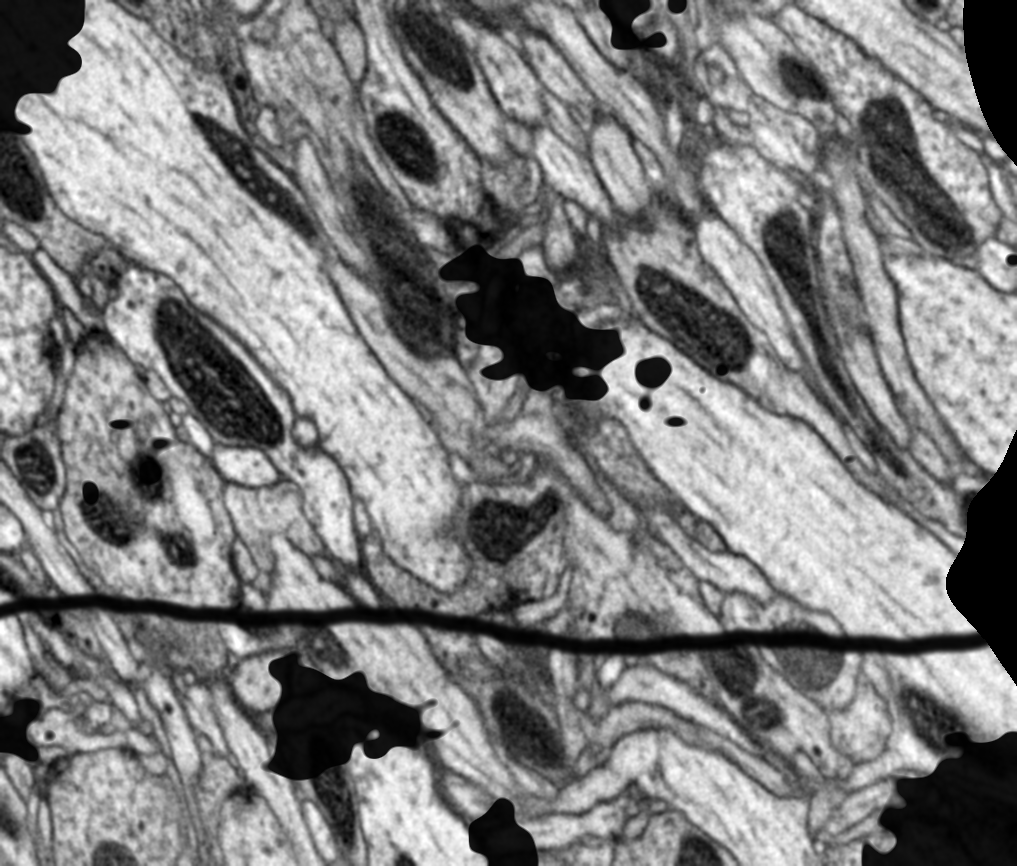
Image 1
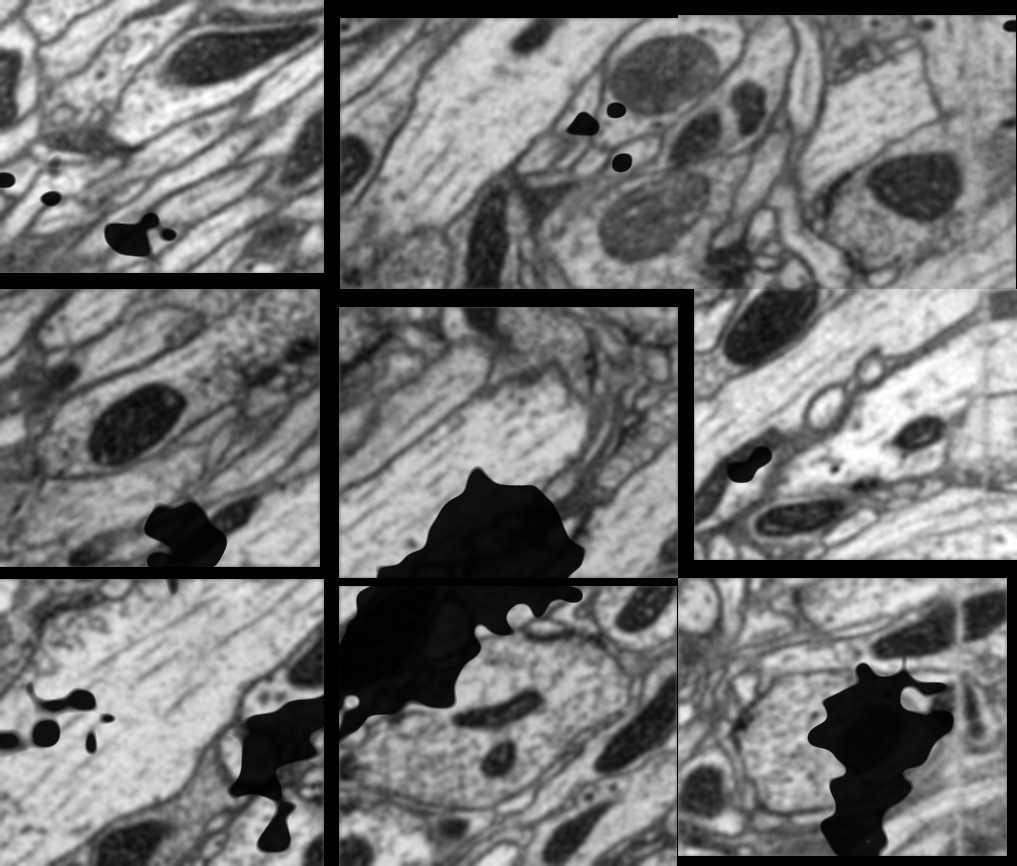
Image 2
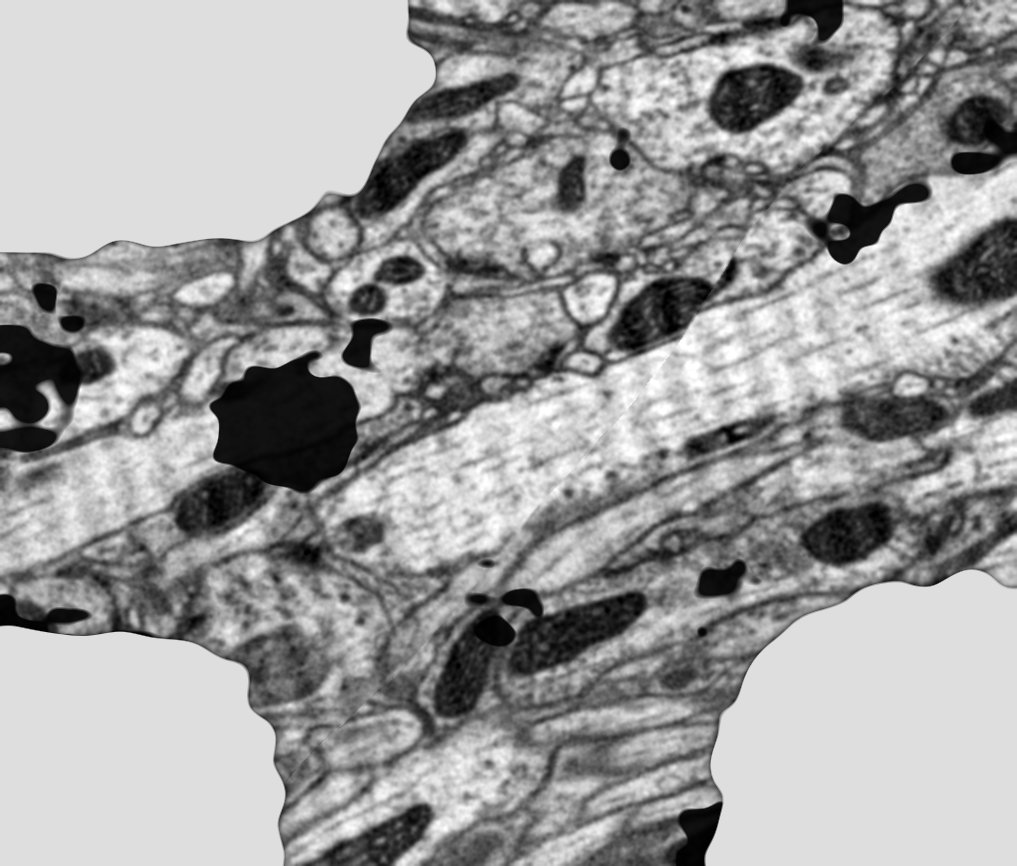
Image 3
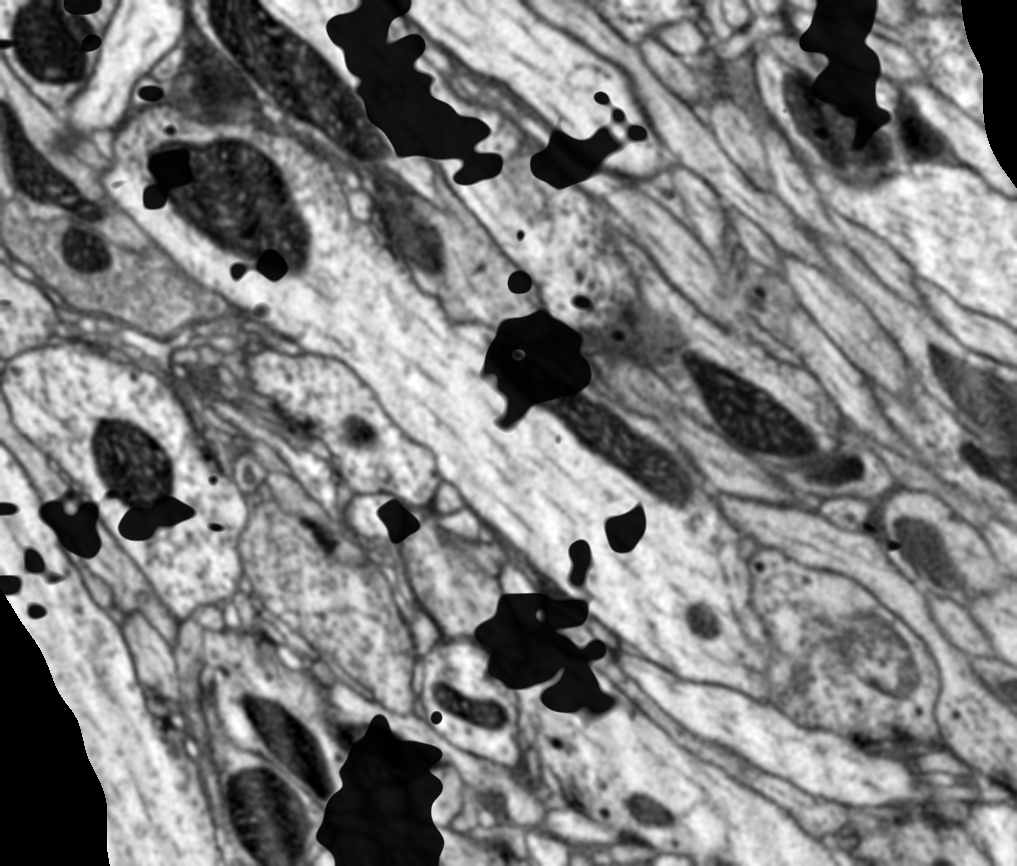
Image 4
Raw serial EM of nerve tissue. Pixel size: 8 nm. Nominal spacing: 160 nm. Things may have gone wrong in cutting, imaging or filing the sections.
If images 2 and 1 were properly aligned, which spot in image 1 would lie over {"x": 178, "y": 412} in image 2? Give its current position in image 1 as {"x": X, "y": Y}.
{"x": 431, "y": 201}

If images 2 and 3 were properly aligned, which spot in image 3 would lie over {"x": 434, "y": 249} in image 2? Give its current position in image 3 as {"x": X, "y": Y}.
{"x": 535, "y": 655}

